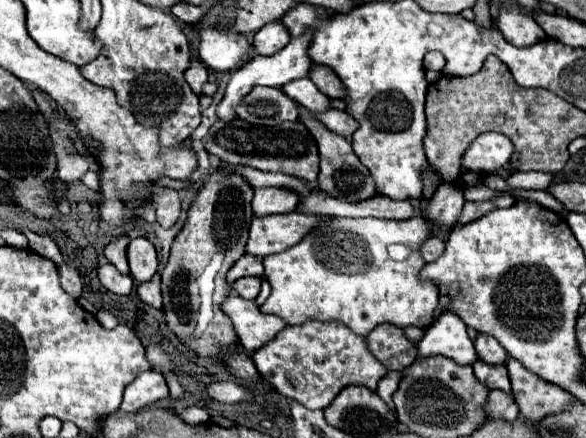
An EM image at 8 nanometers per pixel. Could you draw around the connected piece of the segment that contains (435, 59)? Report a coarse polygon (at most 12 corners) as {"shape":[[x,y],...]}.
{"shape":[[440,51],[424,57],[424,69],[442,71],[446,59]]}

